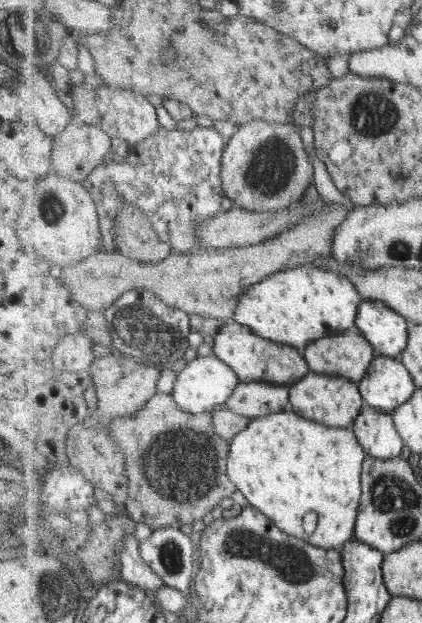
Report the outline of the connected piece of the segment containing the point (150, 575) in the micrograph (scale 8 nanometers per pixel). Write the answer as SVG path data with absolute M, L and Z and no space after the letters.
M129 536L129 540L125 540L125 552L121 552L119 579L156 593L159 588L164 586L163 580L143 560L140 548L141 541L135 536Z

